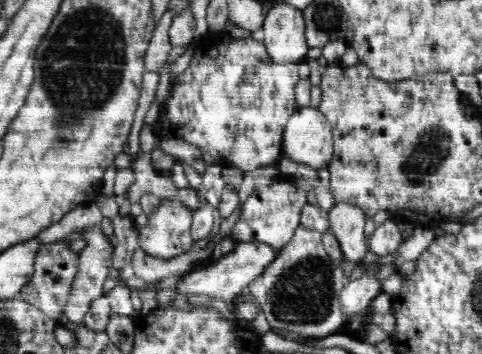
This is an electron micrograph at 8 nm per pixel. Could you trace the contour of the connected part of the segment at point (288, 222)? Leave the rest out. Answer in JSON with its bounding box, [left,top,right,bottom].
[230,177,315,252]

